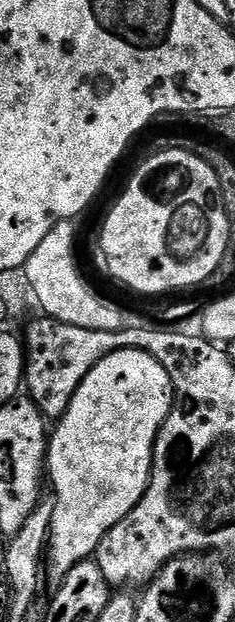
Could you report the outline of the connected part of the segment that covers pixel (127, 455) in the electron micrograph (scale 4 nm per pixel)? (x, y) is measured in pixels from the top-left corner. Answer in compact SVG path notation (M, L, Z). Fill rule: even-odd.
M115 350L112 354L106 354L85 376L85 380L77 388L69 408L63 413L62 418L58 419L56 426L59 427L53 430L47 447L45 470L49 475L49 486L55 489L55 506L52 505L50 507L51 532L49 545L45 551L46 581L48 578L52 584L63 582L65 576L74 566L88 561L94 555L95 549L99 547L108 530L115 527L121 520L125 520L125 516L129 516L129 512L133 512L133 508L138 506L140 500L143 499L144 494L147 492L147 487L151 485L151 457L155 451L155 441L174 404L175 385L171 383L169 372L165 372L165 368L161 368L161 364L152 354L146 354L143 350Z

